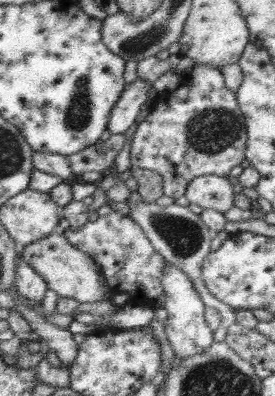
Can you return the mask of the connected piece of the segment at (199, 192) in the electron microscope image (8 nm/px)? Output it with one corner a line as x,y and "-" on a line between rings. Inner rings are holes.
199,175
190,181
185,196
189,203
196,203
203,209
210,208
224,214
234,206
237,189
230,184
226,176

